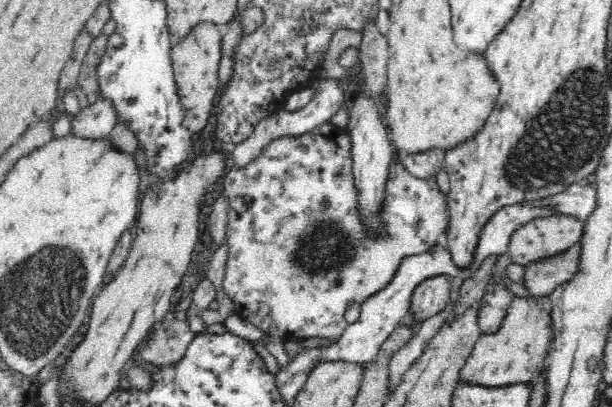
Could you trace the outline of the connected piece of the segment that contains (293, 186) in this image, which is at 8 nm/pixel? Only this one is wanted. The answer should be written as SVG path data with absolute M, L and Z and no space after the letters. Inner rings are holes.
M330 122L321 123L309 131L303 131L299 135L279 135L265 143L245 164L236 164L235 167L226 169L220 182L224 186L224 191L229 196L228 211L228 262L226 274L224 277L225 292L233 299L235 303L234 316L244 319L246 323L251 323L256 329L262 330L267 335L281 338L283 341L301 341L307 338L319 339L338 339L346 329L344 312L350 302L361 304L368 296L389 283L390 277L393 277L395 267L399 265L401 257L405 255L417 255L425 253L433 247L436 241L443 241L442 236L448 219L445 196L439 192L436 179L417 179L408 171L405 171L403 164L391 165L391 177L388 179L388 201L384 207L384 219L388 222L388 238L381 242L362 241L360 227L357 223L357 214L354 213L355 207L355 186L353 185L352 157L350 152L349 134ZM323 199L330 200L330 206L327 210L321 208L320 202Z

